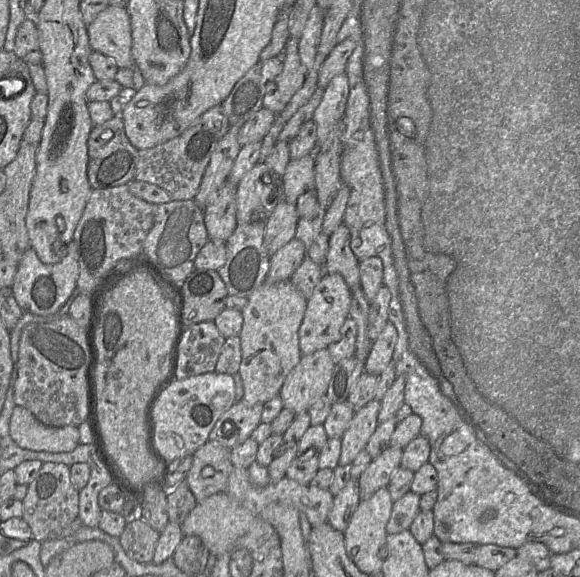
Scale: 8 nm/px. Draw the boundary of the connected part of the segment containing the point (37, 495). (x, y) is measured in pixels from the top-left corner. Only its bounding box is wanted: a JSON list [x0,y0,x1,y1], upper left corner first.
[22,462,79,542]

